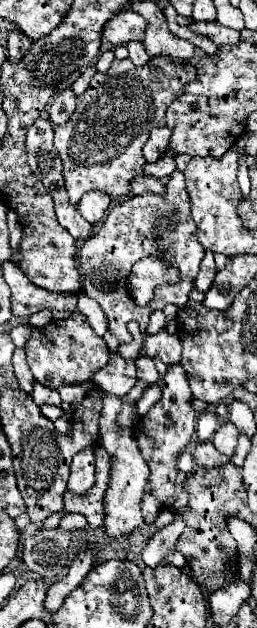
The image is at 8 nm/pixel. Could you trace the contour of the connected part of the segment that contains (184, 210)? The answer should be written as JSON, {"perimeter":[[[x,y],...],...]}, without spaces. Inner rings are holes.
{"perimeter":[[[175,170],[167,184],[165,196],[157,196],[157,194],[131,196],[129,200],[113,206],[105,222],[99,226],[97,234],[89,236],[83,242],[83,246],[79,248],[83,292],[101,304],[109,320],[109,332],[119,342],[131,342],[133,336],[127,330],[127,324],[131,320],[139,322],[141,332],[145,332],[151,312],[163,310],[167,304],[177,304],[177,306],[187,304],[187,294],[193,288],[193,276],[197,276],[203,256],[205,256],[205,248],[197,240],[197,224],[191,218],[191,202],[185,190],[185,178],[181,170]],[[153,254],[161,254],[165,262],[173,262],[173,266],[181,270],[181,284],[165,286],[163,290],[157,290],[157,298],[153,298],[153,306],[149,306],[149,310],[137,310],[133,306],[133,300],[129,298],[129,292],[123,288],[127,286],[125,276],[129,274],[131,266],[137,260]]]}

